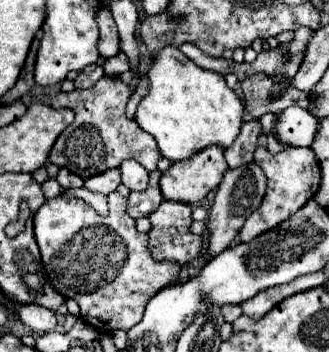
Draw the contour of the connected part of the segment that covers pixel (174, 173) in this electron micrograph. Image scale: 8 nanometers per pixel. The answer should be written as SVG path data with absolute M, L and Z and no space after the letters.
M207 147L207 151L201 151L183 163L173 163L159 181L163 199L189 205L199 203L221 183L227 167L219 147Z

